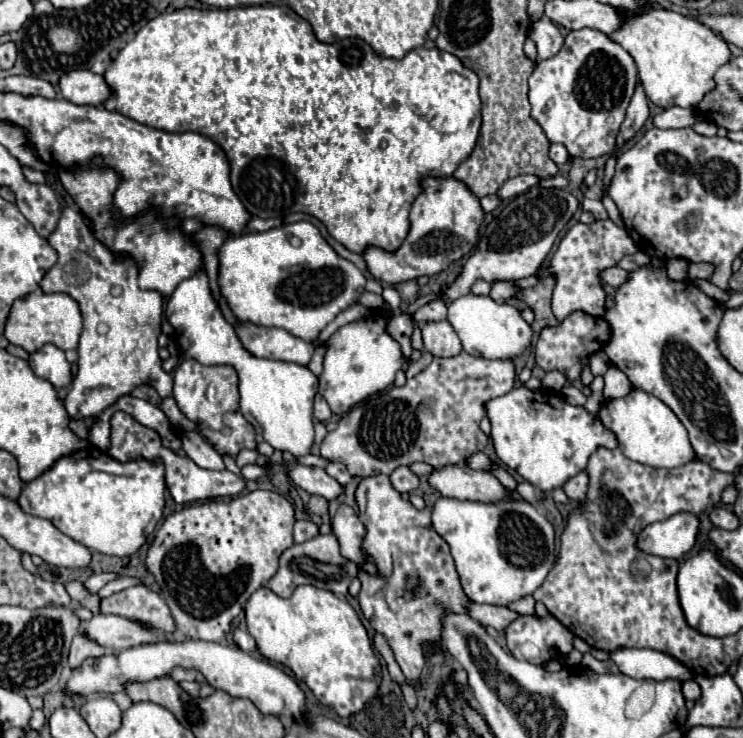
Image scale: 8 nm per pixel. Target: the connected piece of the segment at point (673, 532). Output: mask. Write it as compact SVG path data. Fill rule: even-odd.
M681 512L667 520L645 526L637 536L635 546L645 554L661 558L681 558L685 552L693 548L697 528L699 528L697 516Z

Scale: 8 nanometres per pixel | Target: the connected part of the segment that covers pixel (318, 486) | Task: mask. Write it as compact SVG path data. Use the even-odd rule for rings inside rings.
M293 464L289 468L289 474L293 482L309 494L317 494L327 500L337 500L343 494L343 486L335 478L331 478L323 468Z

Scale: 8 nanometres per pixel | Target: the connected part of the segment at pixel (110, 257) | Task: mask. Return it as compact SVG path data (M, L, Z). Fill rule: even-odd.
M73 208L61 212L59 224L49 236L49 244L59 254L59 260L43 276L41 290L45 294L69 294L83 314L77 374L65 396L69 416L99 416L105 408L141 384L153 384L161 398L171 396L173 378L161 368L157 346L163 320L163 296L155 290L141 290L137 284L135 262L119 258L99 244L83 222L83 216Z

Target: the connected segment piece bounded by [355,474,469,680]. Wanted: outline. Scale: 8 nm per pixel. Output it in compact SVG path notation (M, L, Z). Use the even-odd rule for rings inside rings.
M375 474L375 476L361 480L361 484L355 492L355 498L357 498L357 506L359 506L359 518L365 526L365 538L361 544L361 552L365 554L365 560L373 562L377 568L375 574L369 574L363 568L359 570L359 580L361 580L359 604L361 604L363 616L371 622L371 626L381 636L385 636L405 678L417 680L425 666L423 648L427 648L427 644L441 646L443 616L449 612L467 614L469 598L459 584L459 576L455 570L453 556L449 552L449 544L435 532L435 528L431 524L431 508L425 506L423 510L417 510L411 502L401 500L399 492L391 486L389 476L385 476L385 474Z

